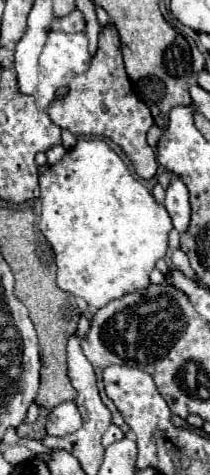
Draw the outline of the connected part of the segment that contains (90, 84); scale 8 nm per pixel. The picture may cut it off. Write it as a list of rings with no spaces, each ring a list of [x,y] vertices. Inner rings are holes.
[[[105,24],[99,32],[99,48],[91,60],[91,68],[69,82],[69,94],[49,106],[49,116],[57,126],[67,128],[75,136],[97,134],[113,140],[127,154],[139,178],[151,180],[155,176],[157,158],[153,148],[145,142],[147,130],[153,126],[153,118],[149,108],[133,94],[121,58],[121,42],[111,24]]]

